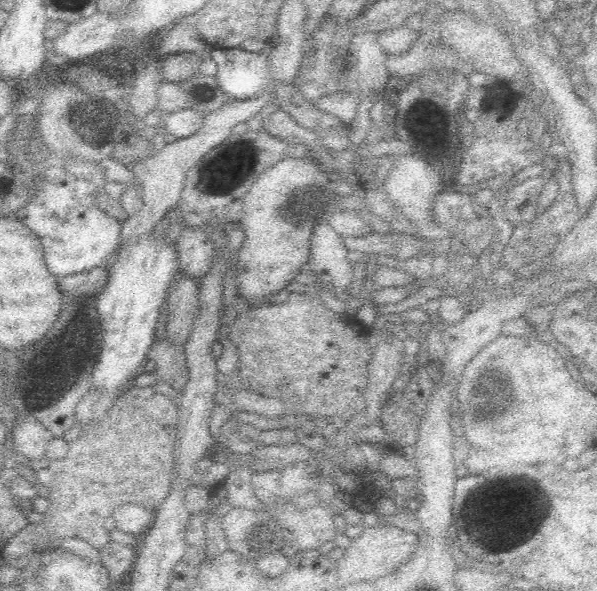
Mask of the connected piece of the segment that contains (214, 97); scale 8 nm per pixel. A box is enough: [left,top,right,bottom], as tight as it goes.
[159,74,228,114]

